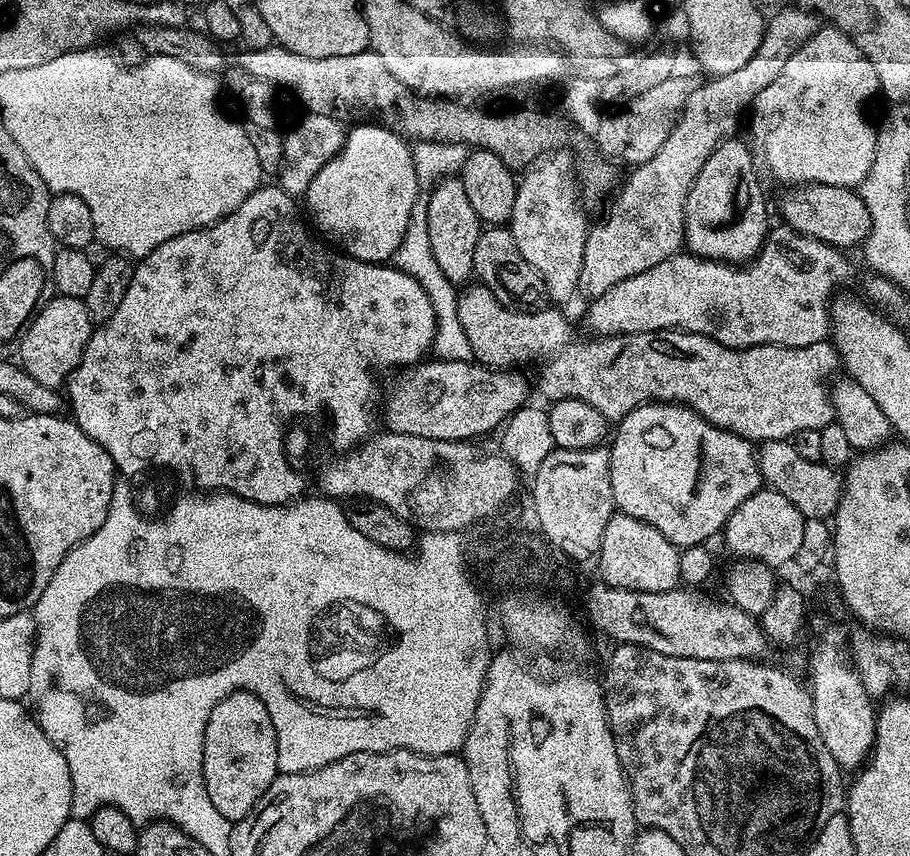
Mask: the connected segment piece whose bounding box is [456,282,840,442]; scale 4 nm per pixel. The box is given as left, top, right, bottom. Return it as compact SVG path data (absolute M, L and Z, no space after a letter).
M472 282L469 283L467 286L461 287L459 289L458 295L456 297L456 309L458 310L458 322L462 322L462 330L466 330L466 342L470 342L470 350L472 351L473 357L479 363L485 364L488 368L503 368L505 370L512 370L515 369L517 366L524 366L520 364L524 364L527 362L527 360L540 360L543 358L543 356L548 356L551 354L551 352L556 352L553 354L552 357L549 358L548 361L545 362L544 364L544 369L541 370L540 372L540 388L542 391L545 392L546 395L549 396L549 401L555 402L558 400L562 399L582 399L586 403L589 403L590 406L594 406L595 410L598 410L598 413L602 414L605 416L606 420L608 422L619 422L623 420L624 416L626 414L630 414L631 412L634 411L634 409L639 406L640 404L650 404L650 403L657 403L657 404L682 404L687 407L690 407L697 412L698 415L701 416L702 419L708 421L708 423L713 424L714 427L716 428L724 428L728 432L733 432L738 436L743 437L745 440L749 442L763 442L766 440L786 440L786 439L791 439L794 438L798 433L800 433L802 430L810 430L810 429L822 429L826 425L833 423L833 420L835 419L835 412L832 408L832 403L831 399L826 387L826 380L824 384L824 377L828 376L831 377L833 375L832 369L835 367L839 367L839 356L836 352L835 345L832 344L831 341L824 341L822 343L811 343L810 346L806 347L779 347L777 344L760 344L758 347L750 347L750 348L743 348L743 349L738 349L738 348L727 348L726 346L722 346L719 342L716 340L712 339L710 336L700 336L696 332L682 332L679 330L669 330L667 332L635 332L634 334L626 334L625 336L601 336L599 338L588 338L592 340L576 340L573 342L573 344L568 344L568 335L571 334L572 328L570 325L568 325L568 320L566 317L563 316L561 309L556 306L548 306L552 308L548 308L545 310L545 312L536 312L540 310L521 310L519 307L516 306L509 306L507 304L504 304L502 301L500 301L498 298L494 298L494 294L490 291L490 289L487 288L485 284L479 283L479 282Z

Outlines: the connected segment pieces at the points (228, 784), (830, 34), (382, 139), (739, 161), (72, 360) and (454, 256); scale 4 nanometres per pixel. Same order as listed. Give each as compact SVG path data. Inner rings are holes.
M231 692L210 710L204 731L202 774L206 794L210 794L212 811L218 817L235 822L246 818L252 808L266 794L270 782L281 771L278 762L278 742L270 710L253 692Z
M835 26L821 27L792 55L782 74L758 94L751 106L752 136L758 152L760 147L764 155L769 174L778 183L788 184L784 186L829 184L852 190L860 185L872 169L876 149L876 128L868 125L864 117L864 103L881 84L875 64L868 61L862 49L845 32Z
M349 131L345 135L340 153L330 162L326 162L326 166L322 166L318 174L314 174L314 182L310 182L306 193L308 208L312 211L311 223L314 228L314 223L316 223L315 231L325 241L335 245L339 251L353 256L356 260L369 262L384 262L395 255L396 249L404 240L412 208L418 203L418 196L416 196L418 181L412 161L411 147L399 136L380 135L384 136L371 136L368 132Z
M721 139L710 158L706 158L706 166L698 170L698 178L694 178L694 186L684 207L684 244L693 256L740 266L753 259L764 247L770 223L768 224L768 208L764 205L764 192L760 189L759 178L756 177L756 164L752 161L753 149L748 149L740 140L728 139Z
M59 294L53 295L31 317L30 323L25 327L24 335L19 337L18 363L28 371L30 378L42 382L42 386L59 389L67 381L69 374L80 364L82 354L86 350L86 342L93 331L94 321L90 318L88 307L84 305L83 300Z
M455 175L437 179L430 189L432 193L426 197L430 250L434 250L438 270L446 274L451 284L460 286L473 279L474 242L478 242L480 237L482 221L474 214L474 206L470 206L470 198L466 198L466 190Z

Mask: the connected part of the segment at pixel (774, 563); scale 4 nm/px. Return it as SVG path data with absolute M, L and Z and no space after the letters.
M764 486L759 492L746 497L742 506L730 514L728 523L722 529L722 537L725 546L733 552L733 557L757 560L776 570L779 564L791 565L795 561L798 545L802 542L805 519L790 498Z

